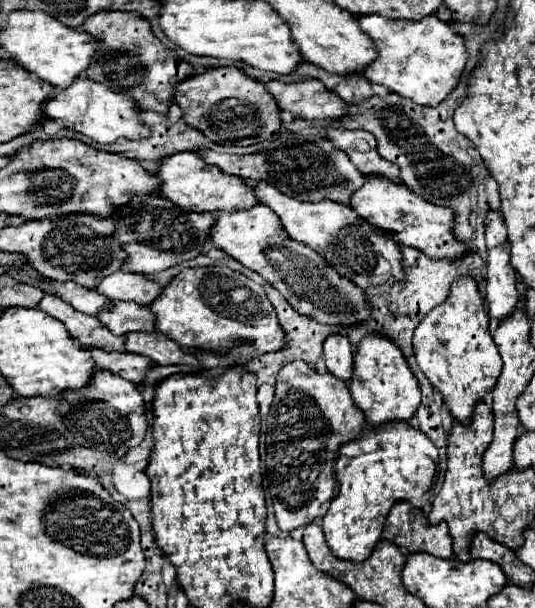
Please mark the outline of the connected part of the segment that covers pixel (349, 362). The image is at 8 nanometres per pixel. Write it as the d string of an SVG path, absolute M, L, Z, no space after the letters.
M343 335L327 337L323 345L323 357L327 363L327 371L337 379L349 381L353 377L353 351Z

